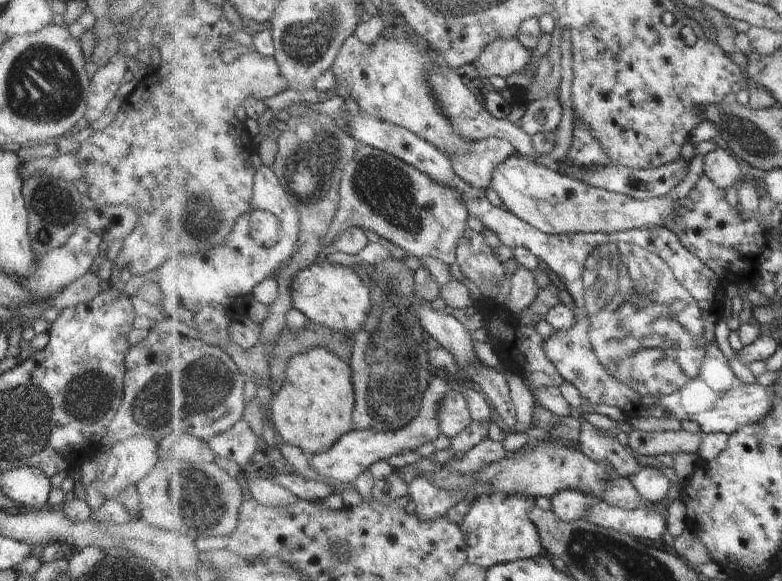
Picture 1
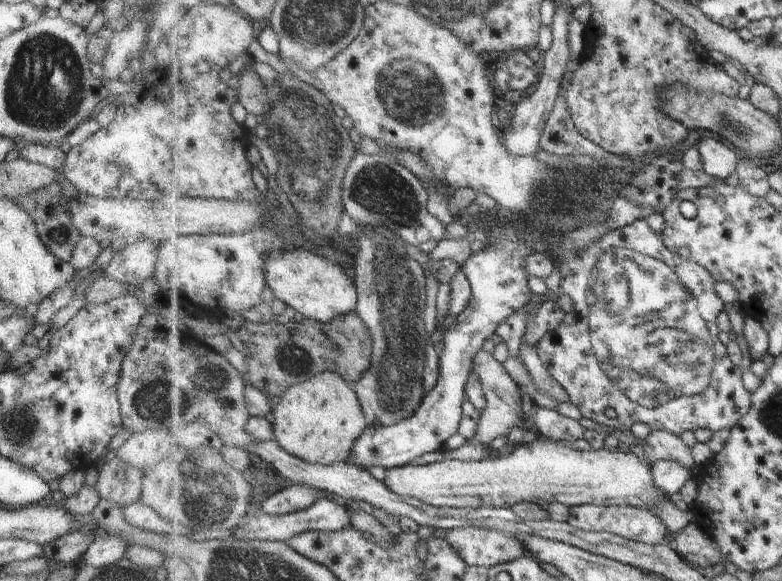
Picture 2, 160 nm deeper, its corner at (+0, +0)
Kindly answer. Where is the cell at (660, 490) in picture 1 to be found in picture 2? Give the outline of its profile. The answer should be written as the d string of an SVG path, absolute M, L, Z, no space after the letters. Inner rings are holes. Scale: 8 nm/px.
M674 460L659 461L652 464L655 484L664 490L669 498L677 497L679 490L687 480L693 478L691 471L684 464Z

